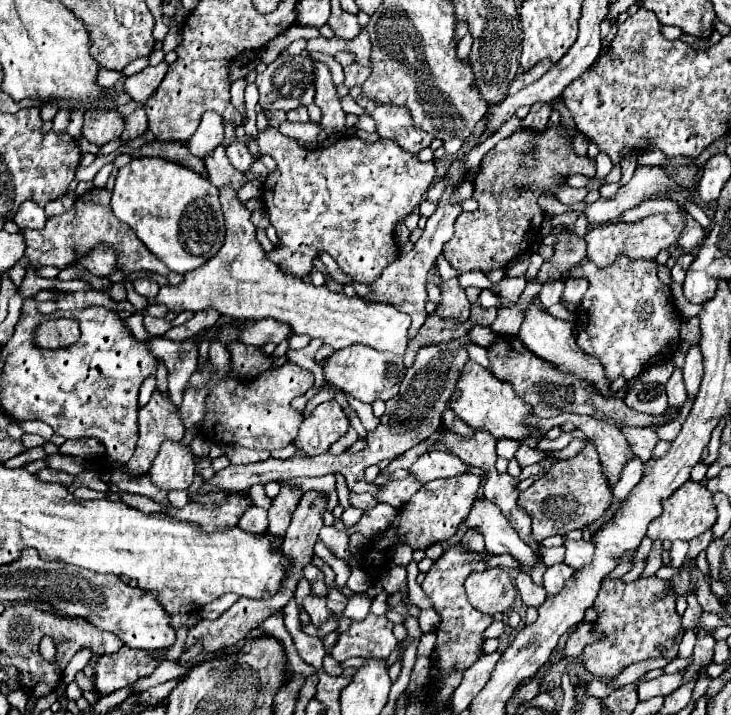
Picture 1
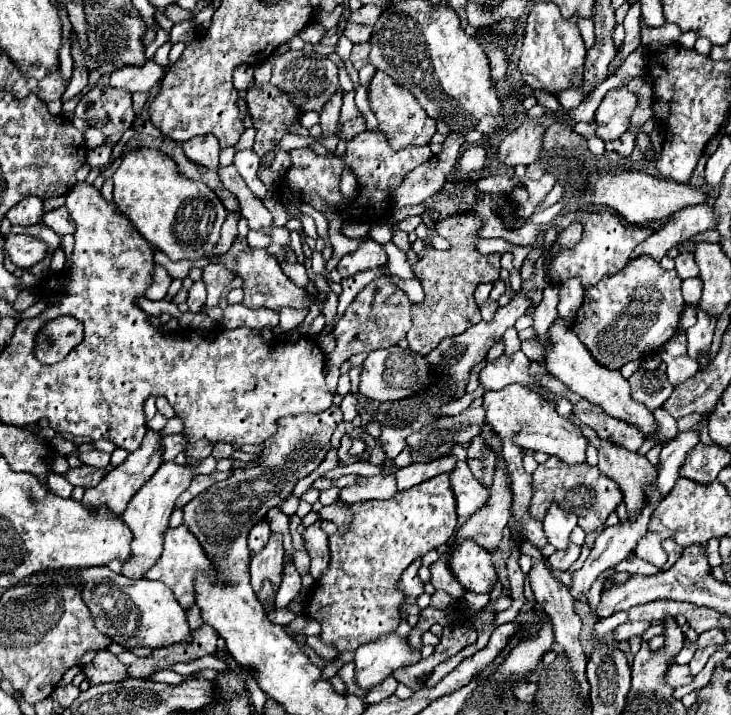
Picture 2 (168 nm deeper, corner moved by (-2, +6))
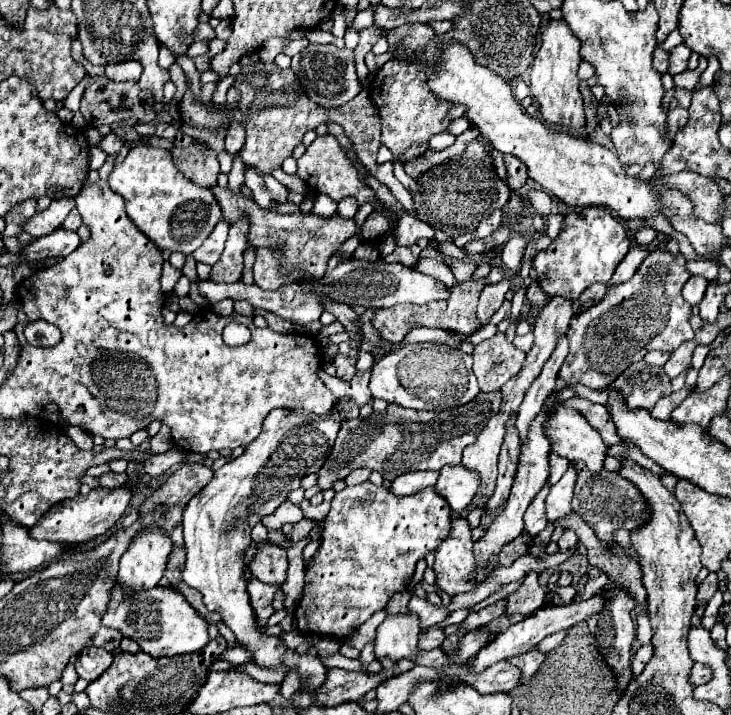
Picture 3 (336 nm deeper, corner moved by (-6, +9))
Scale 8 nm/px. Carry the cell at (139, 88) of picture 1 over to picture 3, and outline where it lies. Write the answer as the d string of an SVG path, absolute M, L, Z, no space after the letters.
M136 60L130 62L118 62L118 64L108 64L106 66L106 76L114 82L126 82L126 80L134 80L138 82L142 74L142 66Z

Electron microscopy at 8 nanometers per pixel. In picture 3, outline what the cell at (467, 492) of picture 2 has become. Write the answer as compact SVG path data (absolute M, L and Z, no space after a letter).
M462 464L454 468L444 466L440 468L440 478L434 484L434 490L448 502L452 512L458 514L462 508L466 508L472 502L478 484L480 484L478 474L470 472Z

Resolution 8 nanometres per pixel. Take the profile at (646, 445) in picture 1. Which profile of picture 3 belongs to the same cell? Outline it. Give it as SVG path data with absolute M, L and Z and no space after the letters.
M570 398L568 402L564 402L564 406L578 410L592 428L596 428L602 436L602 440L612 446L612 444L620 444L620 436L616 434L616 426L612 426L612 418L608 418L608 408L600 406L600 404L592 404L590 400L584 398Z

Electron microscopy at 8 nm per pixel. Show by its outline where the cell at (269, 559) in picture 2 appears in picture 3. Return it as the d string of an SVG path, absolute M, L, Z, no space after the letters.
M252 578L252 582L248 582L248 596L250 596L250 602L252 602L252 610L256 610L256 616L260 622L260 626L266 626L268 618L272 616L272 600L274 600L274 594L280 590L278 584L264 584L256 578Z

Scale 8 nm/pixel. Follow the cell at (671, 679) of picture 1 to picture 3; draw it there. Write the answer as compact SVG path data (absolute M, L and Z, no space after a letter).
M694 664L692 666L692 674L690 674L690 682L692 684L696 684L696 686L700 686L700 684L704 684L704 682L710 682L712 680L712 670L708 670L708 666L704 666L704 664Z

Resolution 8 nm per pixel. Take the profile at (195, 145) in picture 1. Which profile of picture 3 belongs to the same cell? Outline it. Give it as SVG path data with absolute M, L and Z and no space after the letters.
M190 144L186 148L172 148L174 166L202 188L212 188L220 174L216 152L206 144Z

